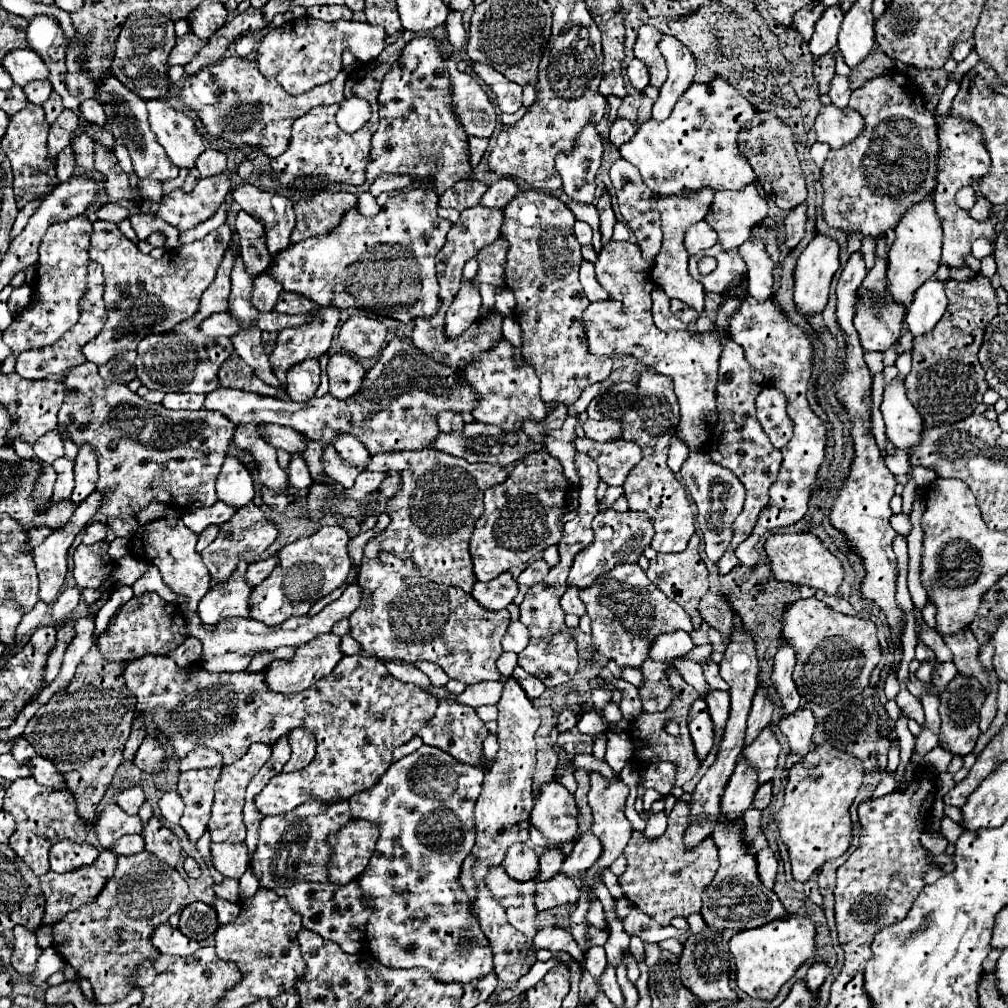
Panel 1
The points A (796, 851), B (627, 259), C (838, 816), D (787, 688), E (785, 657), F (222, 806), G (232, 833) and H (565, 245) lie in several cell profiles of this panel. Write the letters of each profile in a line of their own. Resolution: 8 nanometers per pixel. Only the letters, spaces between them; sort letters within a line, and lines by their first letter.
A C
B
D E
F G
H

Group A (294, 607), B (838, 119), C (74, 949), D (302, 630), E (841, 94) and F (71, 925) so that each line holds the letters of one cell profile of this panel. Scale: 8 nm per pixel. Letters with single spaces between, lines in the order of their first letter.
A
B
C F
D
E

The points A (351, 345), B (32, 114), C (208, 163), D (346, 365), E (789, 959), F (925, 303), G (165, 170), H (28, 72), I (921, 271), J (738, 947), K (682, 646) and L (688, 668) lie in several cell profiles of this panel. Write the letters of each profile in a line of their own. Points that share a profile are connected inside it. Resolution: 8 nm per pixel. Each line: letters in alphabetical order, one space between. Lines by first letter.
A
B
C
D
E J
F
G
H
I
K
L

